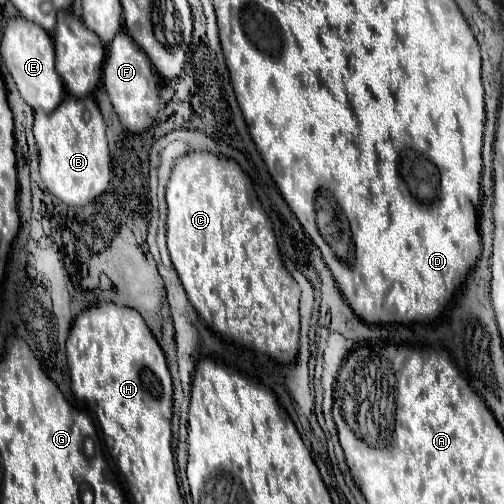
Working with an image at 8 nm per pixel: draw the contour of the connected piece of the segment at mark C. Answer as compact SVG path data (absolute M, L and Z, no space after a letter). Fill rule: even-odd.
M191 151L177 159L167 183L167 245L191 305L213 331L281 363L291 363L297 357L299 287L283 265L273 223L237 161L217 157L211 151Z

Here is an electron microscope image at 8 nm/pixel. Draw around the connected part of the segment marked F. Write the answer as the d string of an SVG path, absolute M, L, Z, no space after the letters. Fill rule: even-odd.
M127 31L117 33L109 45L107 61L103 67L103 83L125 129L141 133L155 121L159 111L159 91L157 91L159 75L153 73L151 61L147 59L147 55L143 55L143 49L135 45Z

